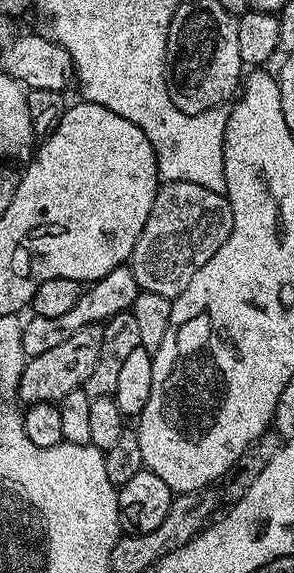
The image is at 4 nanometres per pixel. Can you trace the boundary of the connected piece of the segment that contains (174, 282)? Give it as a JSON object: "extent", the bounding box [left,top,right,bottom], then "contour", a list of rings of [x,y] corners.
{"extent":[130,181,232,299],"contour":[[[190,181],[161,182],[154,197],[154,205],[150,205],[150,217],[146,217],[146,225],[142,225],[142,233],[138,233],[138,241],[132,250],[130,266],[134,273],[134,281],[141,291],[158,293],[167,299],[177,299],[190,285],[196,271],[222,249],[222,245],[232,232],[232,210],[224,195],[214,193],[210,189],[202,189],[202,185],[194,185]]]}

